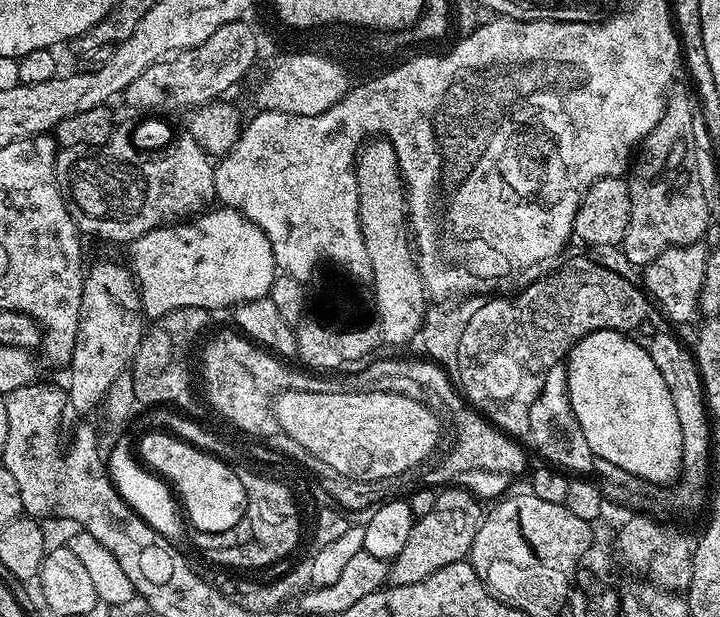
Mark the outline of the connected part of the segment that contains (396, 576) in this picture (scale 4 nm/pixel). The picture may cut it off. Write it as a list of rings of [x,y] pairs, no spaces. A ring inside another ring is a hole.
[[[448,486],[443,490],[437,491],[434,510],[430,510],[430,514],[419,517],[413,523],[410,530],[410,538],[406,542],[406,546],[402,546],[402,554],[398,554],[395,560],[391,561],[388,569],[388,584],[404,586],[414,582],[422,582],[426,578],[430,578],[430,574],[442,570],[442,566],[450,566],[454,562],[465,559],[471,553],[472,543],[480,529],[482,519],[480,505],[482,505],[481,501],[464,488]]]

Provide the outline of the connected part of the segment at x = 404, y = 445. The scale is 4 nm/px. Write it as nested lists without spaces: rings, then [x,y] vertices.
[[[299,386],[285,390],[276,397],[272,407],[279,431],[289,436],[310,454],[326,462],[338,474],[346,474],[355,480],[381,480],[391,475],[418,467],[442,439],[442,429],[434,412],[414,396],[390,394],[389,392],[338,392],[321,390],[307,392]]]

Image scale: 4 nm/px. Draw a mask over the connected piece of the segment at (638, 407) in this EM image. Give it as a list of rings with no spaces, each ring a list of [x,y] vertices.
[[[603,328],[578,341],[566,357],[568,397],[588,449],[596,460],[614,462],[616,468],[626,470],[646,483],[675,484],[683,466],[683,446],[674,399],[643,343],[632,338],[615,328]]]

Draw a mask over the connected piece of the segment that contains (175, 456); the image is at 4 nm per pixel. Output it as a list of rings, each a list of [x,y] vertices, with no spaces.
[[[148,430],[138,440],[138,456],[156,476],[163,478],[174,489],[191,527],[202,531],[227,530],[246,514],[246,490],[239,475],[228,476],[229,472],[220,468],[219,455],[201,451],[170,431]]]

